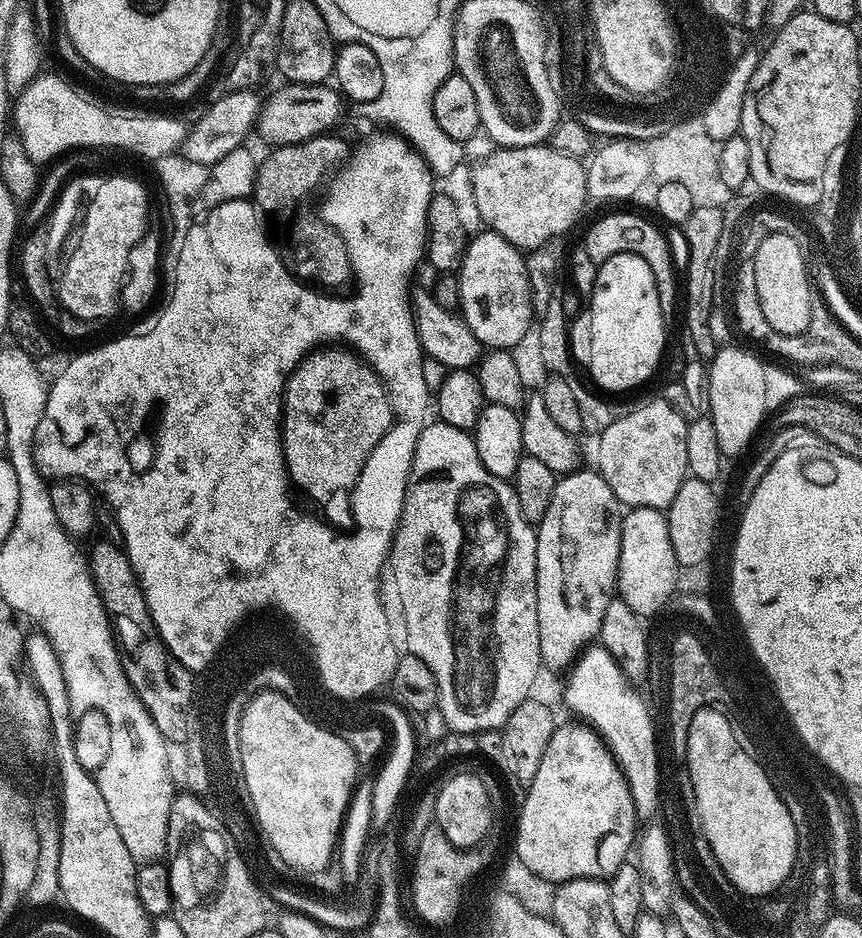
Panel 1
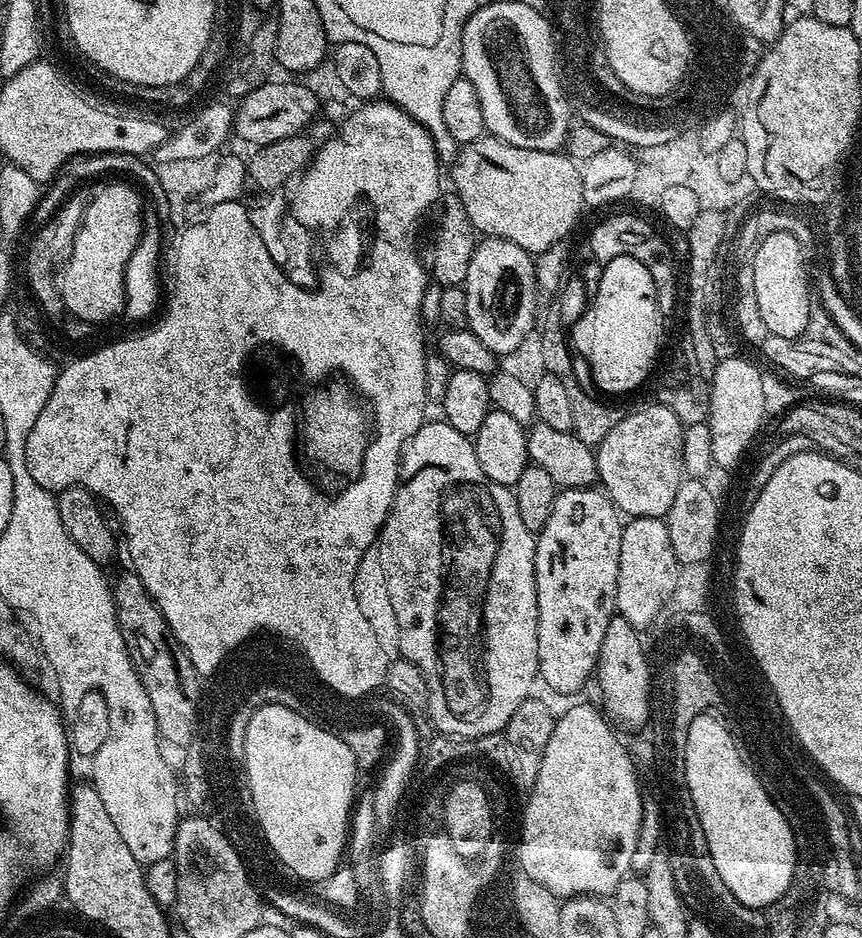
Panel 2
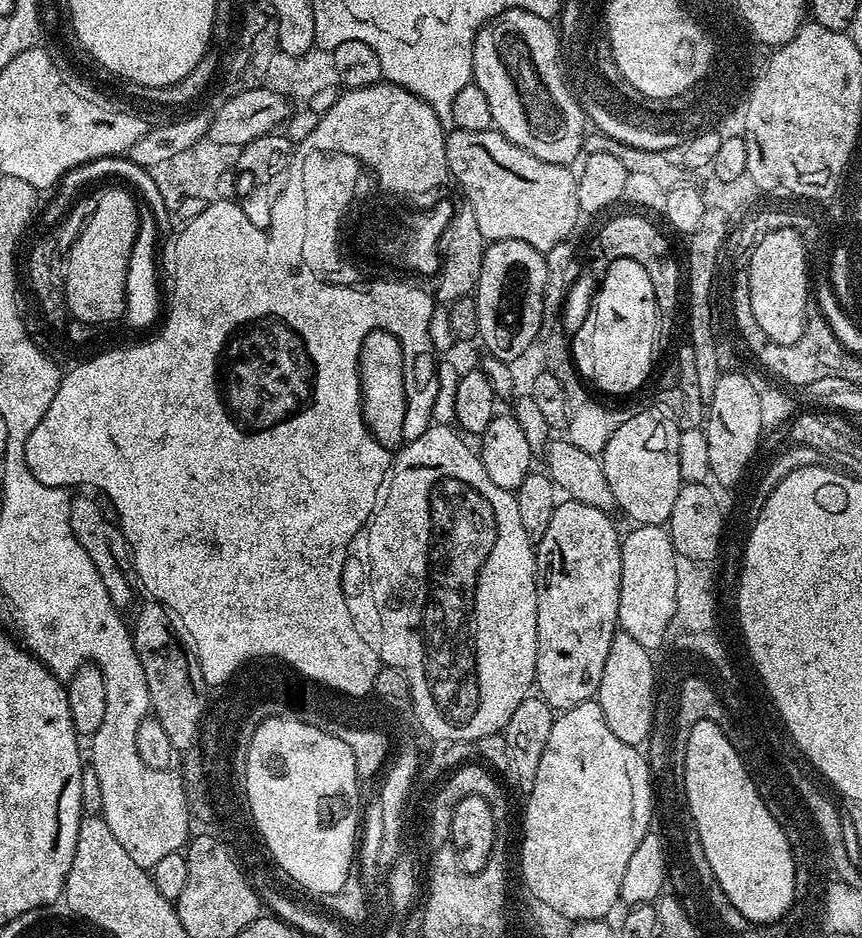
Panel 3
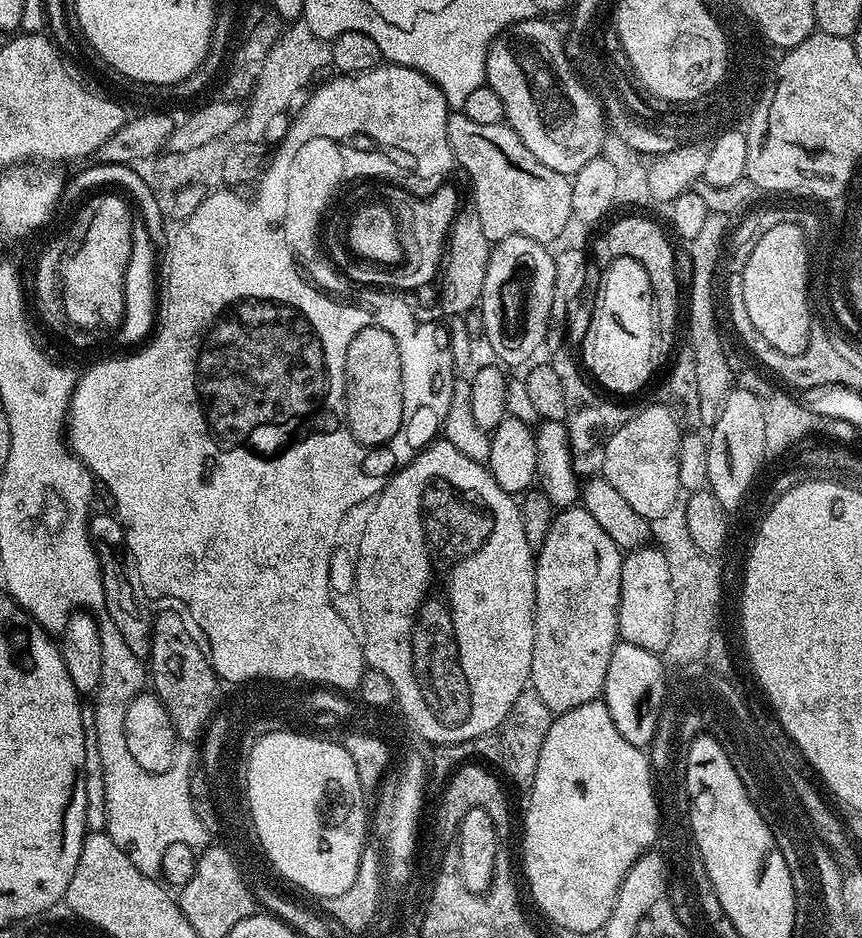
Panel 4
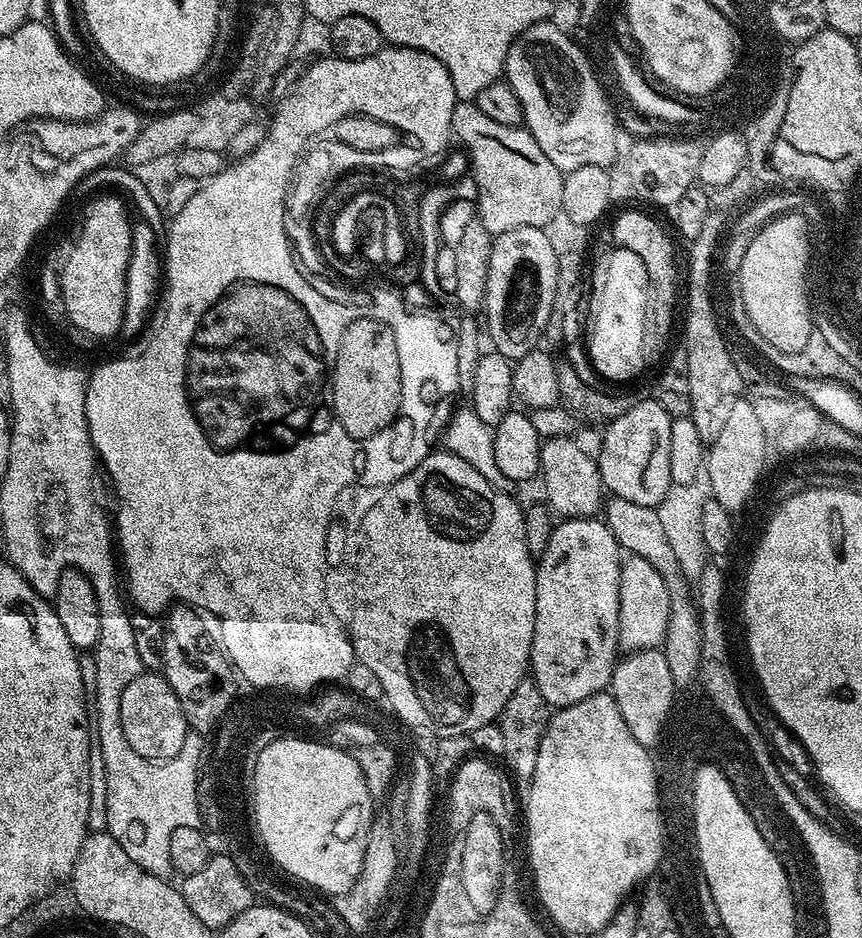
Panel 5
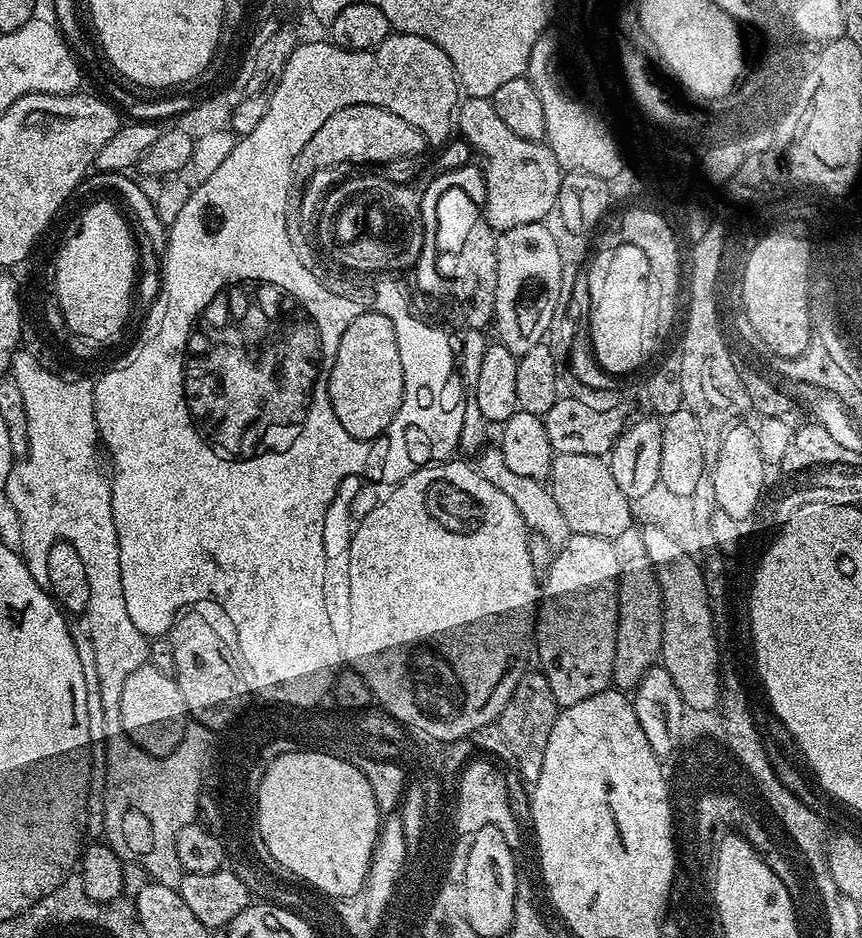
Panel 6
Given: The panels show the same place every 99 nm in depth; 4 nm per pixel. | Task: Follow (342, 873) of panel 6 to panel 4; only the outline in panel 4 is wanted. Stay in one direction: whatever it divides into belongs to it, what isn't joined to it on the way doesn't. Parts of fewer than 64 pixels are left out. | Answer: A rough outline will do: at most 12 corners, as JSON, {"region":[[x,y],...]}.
{"region":[[267,733],[247,795],[290,883],[350,890],[366,793],[332,739]]}

